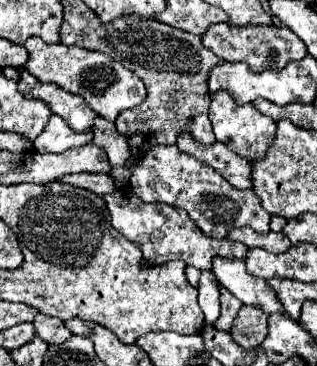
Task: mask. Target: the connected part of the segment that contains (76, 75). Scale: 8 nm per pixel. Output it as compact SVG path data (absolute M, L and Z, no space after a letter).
M29 37L25 41L25 49L29 51L29 61L25 63L25 69L37 77L43 83L55 83L61 89L81 95L91 109L101 115L107 121L115 121L121 111L131 109L145 99L145 85L139 81L135 73L129 73L119 61L113 61L113 57L89 49L81 49L77 45L47 45L41 41L41 37Z

